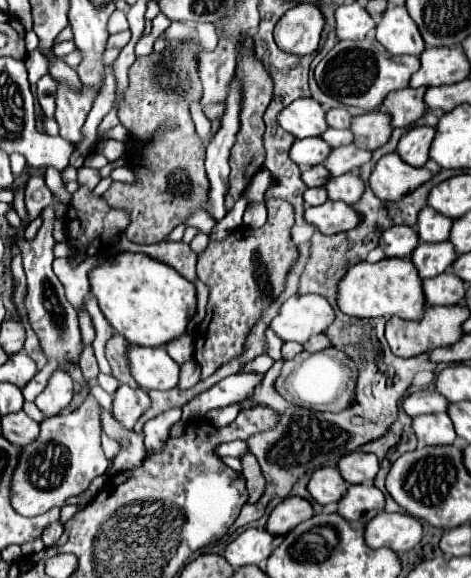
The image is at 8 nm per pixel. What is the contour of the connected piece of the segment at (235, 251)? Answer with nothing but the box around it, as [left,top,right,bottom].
[194,199,298,379]

